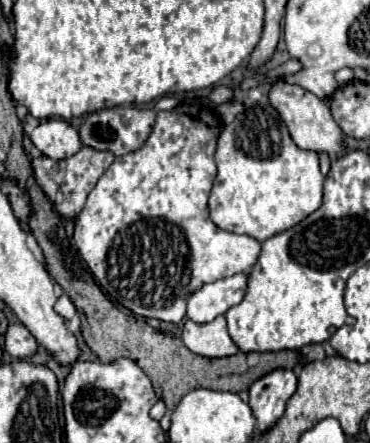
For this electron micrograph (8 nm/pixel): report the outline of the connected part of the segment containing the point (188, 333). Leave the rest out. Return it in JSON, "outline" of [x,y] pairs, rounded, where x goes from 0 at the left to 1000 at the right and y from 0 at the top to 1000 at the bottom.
{"outline":[[[592,711],[565,729],[527,729],[516,720],[495,734],[495,774],[543,806],[619,806],[646,797],[641,779],[619,761],[608,716]]]}

